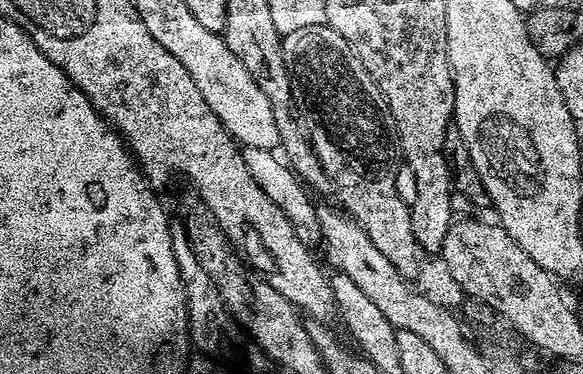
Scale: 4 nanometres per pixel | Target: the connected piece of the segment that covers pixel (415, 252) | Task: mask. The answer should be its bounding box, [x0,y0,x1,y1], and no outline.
[282,23,424,282]

